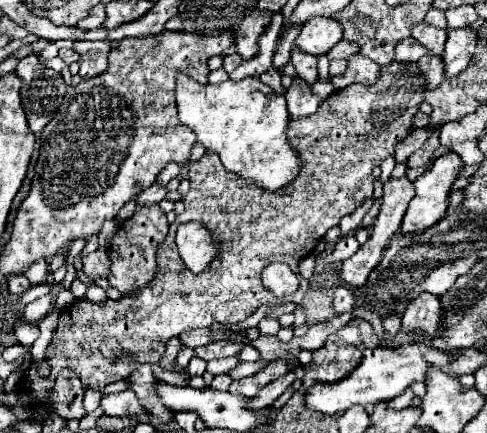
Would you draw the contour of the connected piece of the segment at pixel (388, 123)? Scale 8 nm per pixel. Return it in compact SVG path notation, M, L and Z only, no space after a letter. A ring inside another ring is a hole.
M392 61L382 67L382 77L374 85L356 87L354 83L328 97L314 115L290 121L288 137L296 151L300 151L302 171L290 185L278 191L264 191L251 180L224 171L214 151L206 151L202 159L192 161L188 167L190 191L184 197L186 209L170 225L168 237L158 251L158 271L152 283L140 291L122 295L118 301L106 299L92 303L88 299L74 299L72 305L62 309L58 327L44 353L52 375L40 379L36 365L30 365L24 369L18 387L44 403L54 389L54 375L62 369L72 369L80 377L84 389L102 391L108 383L132 375L140 365L158 363L166 343L184 329L210 327L212 323L238 323L264 303L300 303L310 289L308 281L304 281L306 285L300 285L294 295L276 297L262 285L262 269L280 261L290 265L298 275L300 259L314 251L318 239L372 197L372 169L392 155L396 143L404 141L412 131L412 119L424 103L424 87L426 79L420 75L418 63L398 65L398 61ZM394 77L404 91L396 97L396 105L390 107L392 99L386 99L384 91L390 91ZM186 221L204 223L222 243L218 257L198 275L182 263L174 241L178 225Z

